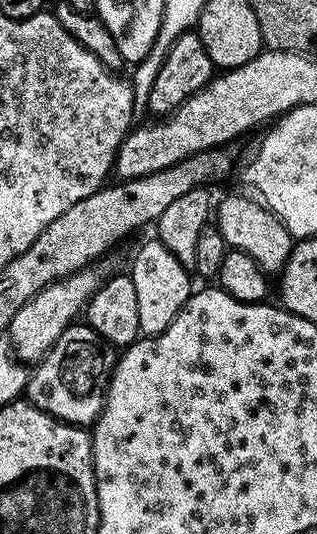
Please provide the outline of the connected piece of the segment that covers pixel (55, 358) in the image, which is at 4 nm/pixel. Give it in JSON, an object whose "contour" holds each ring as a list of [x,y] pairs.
{"contour":[[[73,323],[66,331],[62,331],[58,343],[54,343],[51,351],[37,363],[36,370],[28,380],[26,399],[34,407],[46,411],[59,421],[91,427],[104,410],[108,380],[112,377],[117,356],[117,350],[106,339],[102,339],[98,331],[94,331],[86,323]]]}

